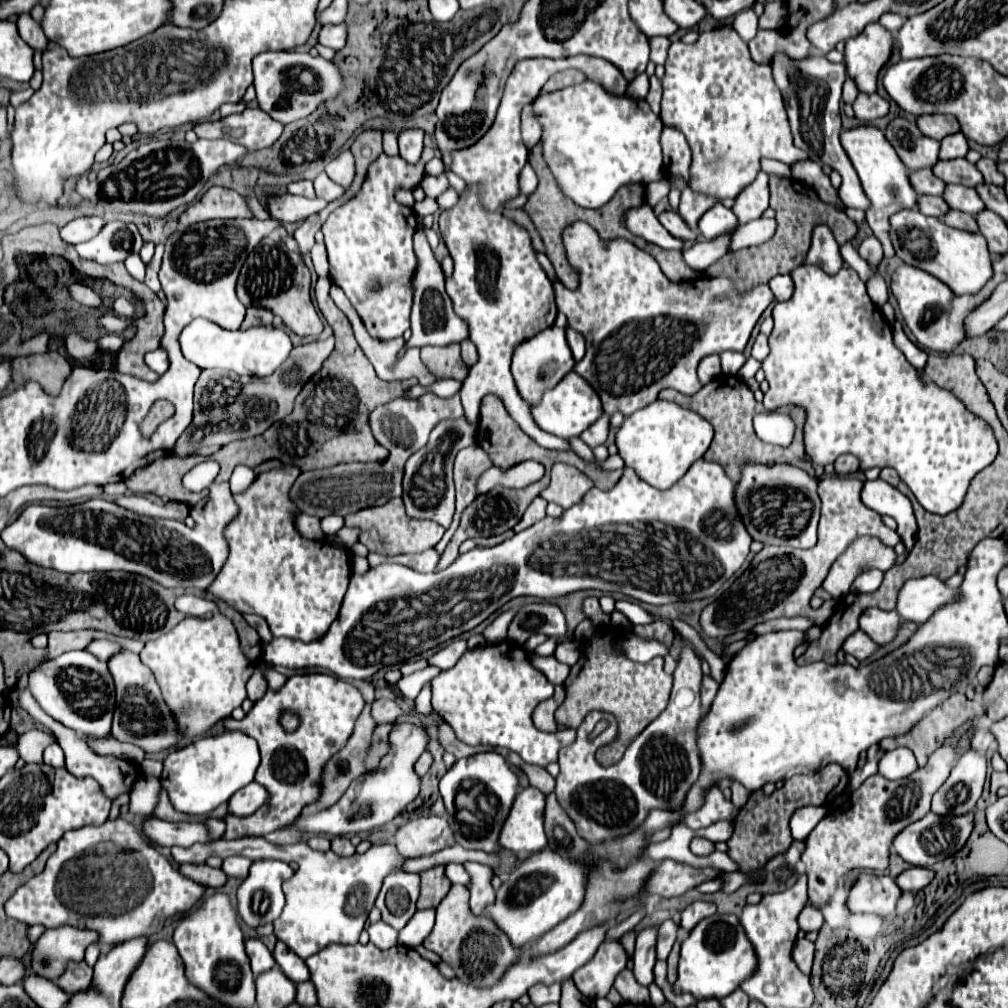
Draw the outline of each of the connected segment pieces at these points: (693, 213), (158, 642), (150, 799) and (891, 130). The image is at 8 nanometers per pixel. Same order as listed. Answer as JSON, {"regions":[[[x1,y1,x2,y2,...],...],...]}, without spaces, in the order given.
{"regions":[[[689,187,683,189,681,193,681,203,679,203,679,215,687,221,687,225,697,231,697,221,701,219,701,215,711,209,713,205,717,203,715,197,709,197,709,195,701,195,701,193,695,193,691,191]],[[221,613,209,619,185,617,169,633,149,641,141,651,141,661,153,671,165,703,177,721,177,729,187,739,201,737,217,721,229,717,235,707,241,707,247,697,245,683,253,673,239,647,233,623]],[[141,775,141,779,137,779,137,783,131,791,129,811,135,815,151,815,153,807,157,805,159,789,161,789,161,781,157,777]],[[895,117,885,129,885,137,909,171,933,167,939,159,939,143,925,137,917,125,905,117]]]}

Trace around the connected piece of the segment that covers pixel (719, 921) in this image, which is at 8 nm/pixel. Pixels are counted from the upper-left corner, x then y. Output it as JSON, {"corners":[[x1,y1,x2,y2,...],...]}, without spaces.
{"corners":[[711,915,701,919,695,929,689,933,689,937,681,943,681,957,679,957,679,971,677,981,673,983,673,993,691,993,697,1001,701,999,723,999,729,993,733,993,749,973,753,973,757,965,757,955,753,953,753,945,749,945,749,939,745,937,745,929,741,929,737,915]]}

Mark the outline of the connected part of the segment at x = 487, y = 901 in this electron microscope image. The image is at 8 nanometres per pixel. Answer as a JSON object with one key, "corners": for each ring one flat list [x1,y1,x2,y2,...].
{"corners":[[465,861,463,863,465,871,469,873,471,881,467,885,467,889,471,891,471,911,475,915,483,915,485,913,485,905,491,905,495,901,495,889,491,887,491,869,487,865,481,863,473,863,473,861]]}

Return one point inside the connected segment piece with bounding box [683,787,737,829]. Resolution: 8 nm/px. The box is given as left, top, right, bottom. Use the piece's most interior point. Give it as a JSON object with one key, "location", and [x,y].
{"location":[716,807]}

